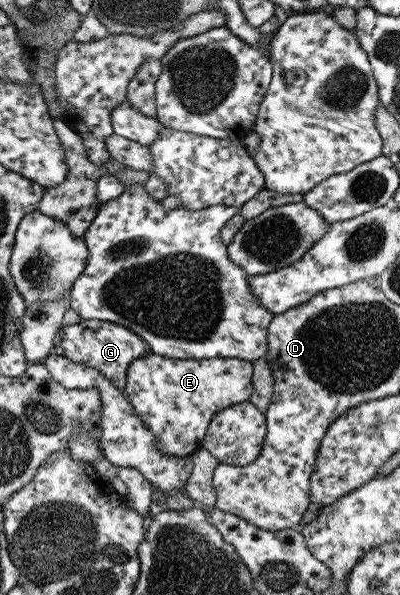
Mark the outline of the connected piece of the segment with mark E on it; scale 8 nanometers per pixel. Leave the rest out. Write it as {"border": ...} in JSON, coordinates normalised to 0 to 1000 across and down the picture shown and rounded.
{"border":[[[383,592],[368,600],[328,607],[318,620],[318,671],[338,697],[358,704],[363,718],[393,734],[393,751],[408,765],[428,768],[478,766],[508,753],[515,721],[528,706],[583,681],[623,672],[633,661],[633,612],[593,602],[533,603],[423,603]]]}

